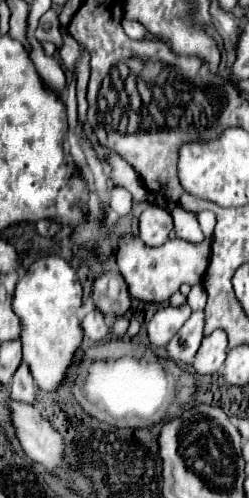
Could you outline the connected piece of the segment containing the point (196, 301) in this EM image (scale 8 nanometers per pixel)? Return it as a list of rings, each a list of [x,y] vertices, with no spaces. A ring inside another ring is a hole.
[[[203,285],[191,287],[191,293],[189,293],[189,297],[187,297],[187,303],[189,303],[189,307],[191,307],[193,311],[195,311],[195,309],[203,309],[203,307],[205,307],[205,299],[207,299],[207,295],[205,295]]]

